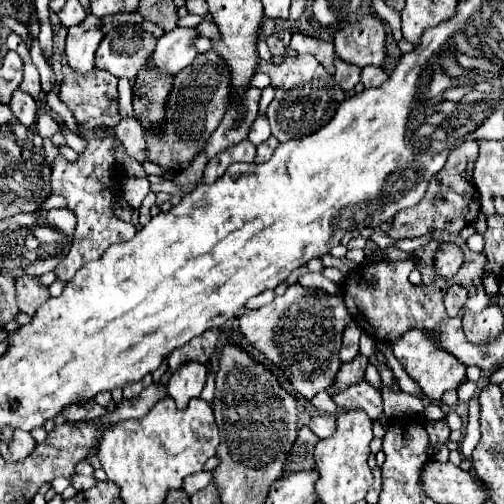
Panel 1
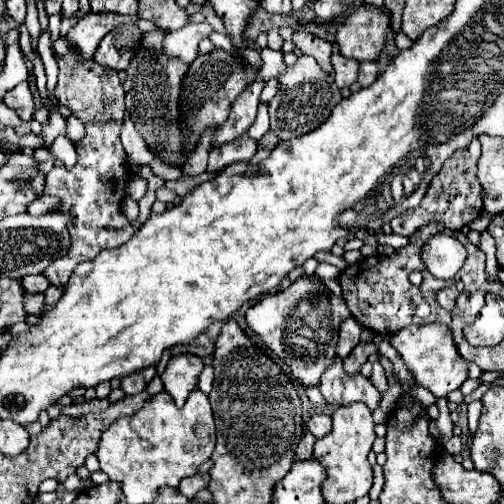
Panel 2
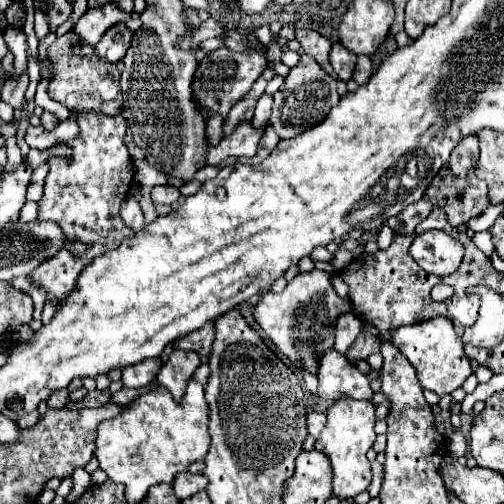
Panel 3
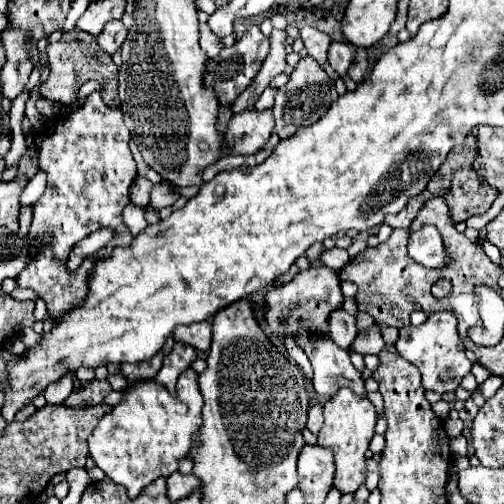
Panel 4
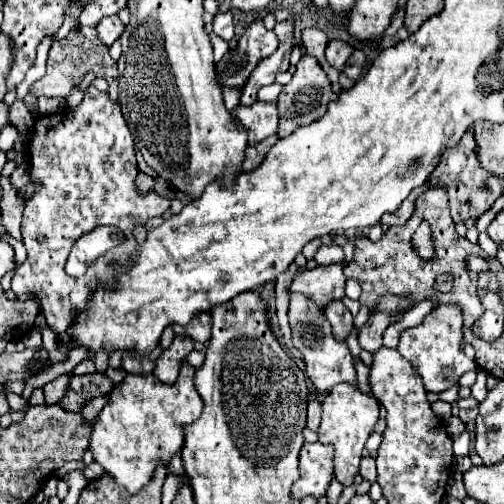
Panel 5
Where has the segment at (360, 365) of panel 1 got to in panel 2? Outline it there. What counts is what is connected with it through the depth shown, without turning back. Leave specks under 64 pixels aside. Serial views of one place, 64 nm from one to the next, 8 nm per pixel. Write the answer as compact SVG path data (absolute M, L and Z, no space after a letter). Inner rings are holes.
M358 344L354 348L354 352L344 360L344 370L348 374L358 374L360 368L362 368L362 364L368 360L368 356L374 353L381 355L377 346L374 346L374 344ZM382 355L380 356L379 362L385 370L389 389L386 391L386 393L384 393L385 395L382 396L380 404L373 411L373 420L375 424L387 422L388 418L392 414L397 400L402 394L402 387L395 373L393 372L392 363Z

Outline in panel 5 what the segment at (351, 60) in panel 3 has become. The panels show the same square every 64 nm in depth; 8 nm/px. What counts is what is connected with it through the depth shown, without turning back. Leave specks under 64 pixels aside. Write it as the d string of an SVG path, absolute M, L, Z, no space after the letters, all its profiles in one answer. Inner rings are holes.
M330 40L328 48L326 48L326 60L330 66L334 66L338 72L342 72L346 60L352 56L354 46L342 42L342 40Z

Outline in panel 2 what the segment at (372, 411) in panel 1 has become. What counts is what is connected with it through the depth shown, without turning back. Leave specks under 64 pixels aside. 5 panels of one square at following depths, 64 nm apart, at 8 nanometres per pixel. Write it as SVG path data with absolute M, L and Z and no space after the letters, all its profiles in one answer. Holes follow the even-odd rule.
M336 358L336 362L322 374L320 392L334 406L364 402L370 410L374 410L382 400L382 394L368 378L364 378L362 374L348 376L342 368L340 358Z

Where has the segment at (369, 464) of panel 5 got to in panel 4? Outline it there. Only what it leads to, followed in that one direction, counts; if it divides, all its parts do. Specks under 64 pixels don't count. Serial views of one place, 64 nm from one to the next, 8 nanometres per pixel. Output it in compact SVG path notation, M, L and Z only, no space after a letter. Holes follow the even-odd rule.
M374 458L368 460L368 480L366 480L366 488L372 492L378 488L380 482L380 470L378 470L378 462Z

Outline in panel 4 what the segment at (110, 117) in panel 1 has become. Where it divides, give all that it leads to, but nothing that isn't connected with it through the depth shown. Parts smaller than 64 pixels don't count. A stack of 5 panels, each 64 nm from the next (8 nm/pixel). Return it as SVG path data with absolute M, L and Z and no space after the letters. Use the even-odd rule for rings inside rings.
M76 28L68 30L64 36L66 38L48 46L50 76L40 86L40 94L46 96L48 100L72 106L78 96L68 96L68 94L76 94L80 90L80 86L88 80L98 80L102 84L102 88L98 92L100 92L104 104L108 104L110 108L118 108L120 106L120 100L118 100L118 66L112 62L110 56L106 56L106 52L100 50L94 36L90 36L86 32L80 32ZM68 36L80 36L80 38L68 38Z

